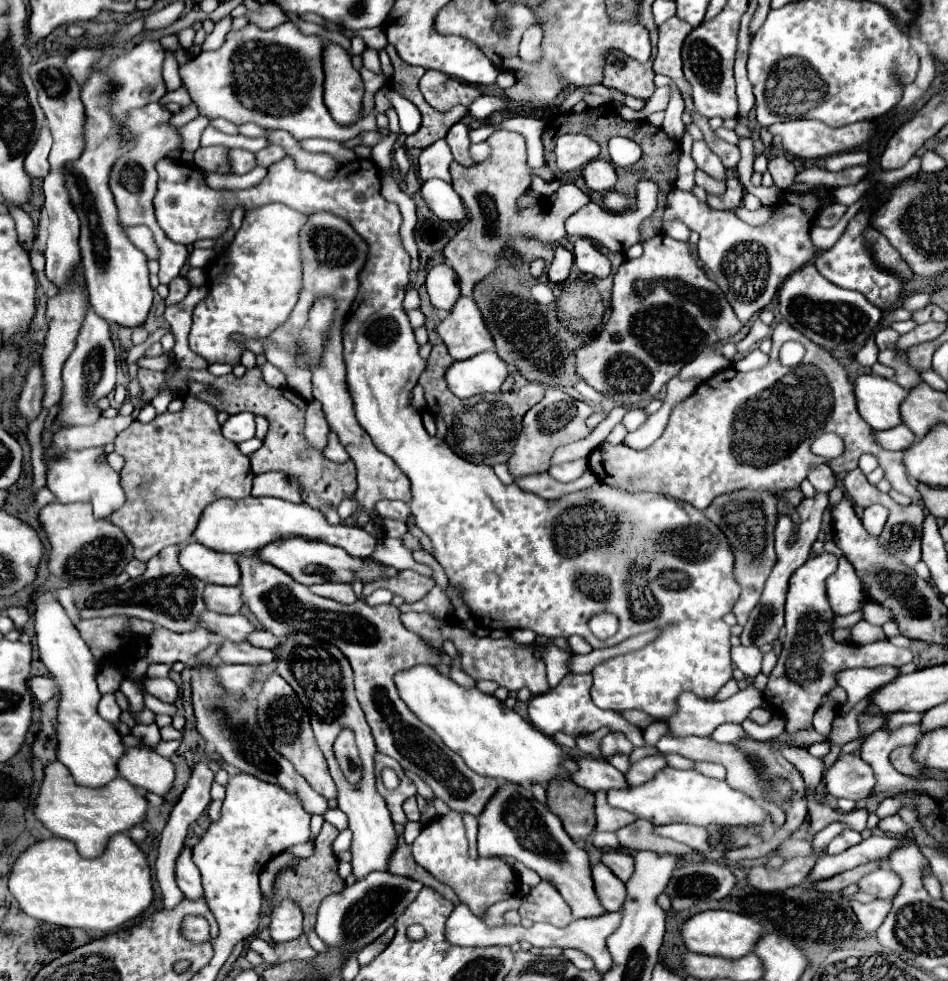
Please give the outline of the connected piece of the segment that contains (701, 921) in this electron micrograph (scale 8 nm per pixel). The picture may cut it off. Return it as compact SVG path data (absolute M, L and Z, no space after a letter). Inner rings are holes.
M708 910L692 916L682 926L682 938L688 950L696 954L706 956L722 956L728 960L738 960L750 952L754 952L756 942L762 938L764 926L758 924L750 916L742 916L738 912L726 912L726 910Z

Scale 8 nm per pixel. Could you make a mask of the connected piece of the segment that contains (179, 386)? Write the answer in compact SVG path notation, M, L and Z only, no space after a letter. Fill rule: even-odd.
M258 366L250 368L242 378L236 378L234 374L214 376L208 370L186 370L186 368L176 368L170 376L166 376L164 372L138 368L136 378L142 388L140 402L144 402L144 404L148 404L154 396L158 396L158 392L166 386L174 398L180 398L180 396L184 396L186 384L206 382L206 384L214 386L220 394L202 392L202 394L198 394L198 398L208 402L210 406L214 406L218 412L254 412L254 414L266 416L270 422L270 430L264 438L264 446L250 456L252 472L262 474L262 472L270 472L270 470L280 470L280 472L288 472L288 476L296 476L302 484L302 502L308 502L312 508L326 512L330 506L336 508L342 502L342 498L348 498L356 492L356 468L354 468L352 460L348 460L344 464L336 464L336 462L324 458L322 452L318 452L306 440L306 436L304 436L304 412L308 406L306 400L300 398L290 388L268 386L264 382ZM340 478L344 478L342 488L340 488Z

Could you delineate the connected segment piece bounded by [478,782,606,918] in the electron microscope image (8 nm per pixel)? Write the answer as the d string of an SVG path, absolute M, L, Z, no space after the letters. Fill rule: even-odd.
M504 784L492 802L486 804L484 812L478 816L478 856L502 856L514 858L516 862L528 866L542 880L554 884L562 898L572 908L574 918L596 918L606 914L602 908L590 874L590 862L584 848L576 846L572 838L564 832L556 814L542 806L530 792L530 788L518 784Z

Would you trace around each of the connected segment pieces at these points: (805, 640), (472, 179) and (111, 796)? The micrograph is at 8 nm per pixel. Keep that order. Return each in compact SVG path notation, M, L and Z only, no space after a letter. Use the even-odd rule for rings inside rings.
M822 552L814 558L808 558L790 578L790 590L788 590L788 600L786 600L786 640L778 656L778 664L772 670L768 678L768 686L764 690L764 696L768 698L770 708L776 708L788 718L788 724L786 724L788 734L812 728L812 716L818 704L835 701L842 705L847 702L847 694L843 688L837 686L832 690L834 686L832 676L838 670L856 668L856 666L866 666L866 668L896 666L900 668L912 662L912 652L908 648L896 648L888 640L866 644L866 646L838 644L832 640L830 622L818 620L818 618L834 616L830 612L824 580L836 570L836 564L838 564L838 558L834 554Z
M498 130L490 136L492 160L480 162L472 168L464 168L456 162L450 164L454 190L464 200L468 208L468 222L462 230L446 244L444 256L446 264L454 268L458 274L462 296L472 296L474 286L490 276L498 268L498 254L508 248L508 242L514 236L534 238L544 244L560 242L566 236L564 220L590 202L590 196L582 192L574 184L564 184L551 196L548 204L536 204L532 208L520 208L518 198L530 188L532 176L538 178L554 178L548 164L542 168L530 168L526 162L526 142L522 134Z
M58 760L46 766L44 782L40 786L40 796L34 808L36 818L40 818L40 822L54 836L74 842L80 856L84 858L98 858L106 850L106 844L114 834L128 832L130 828L142 824L146 818L146 810L146 796L128 780L118 776L104 788L84 788L72 780L70 770Z

